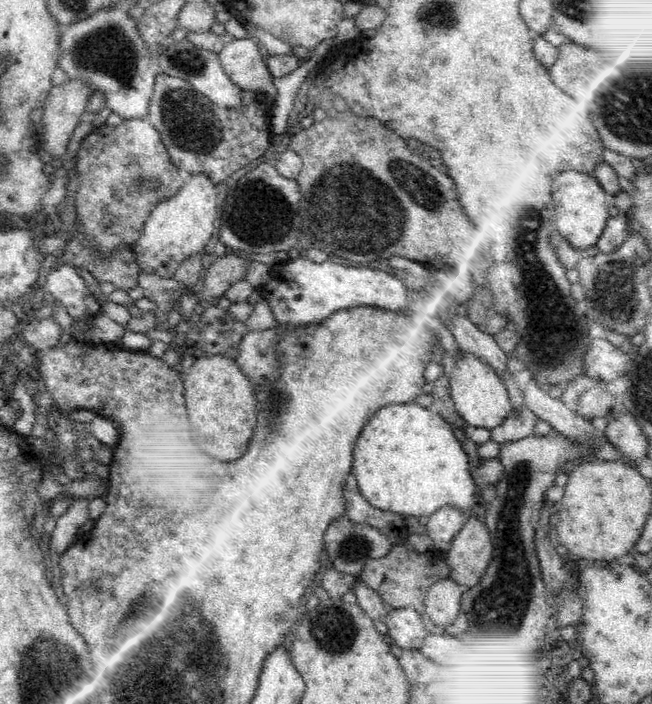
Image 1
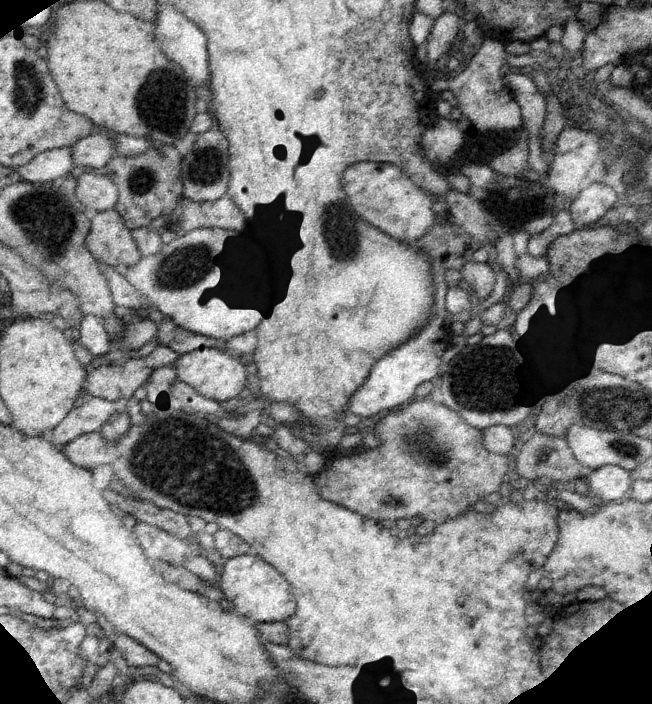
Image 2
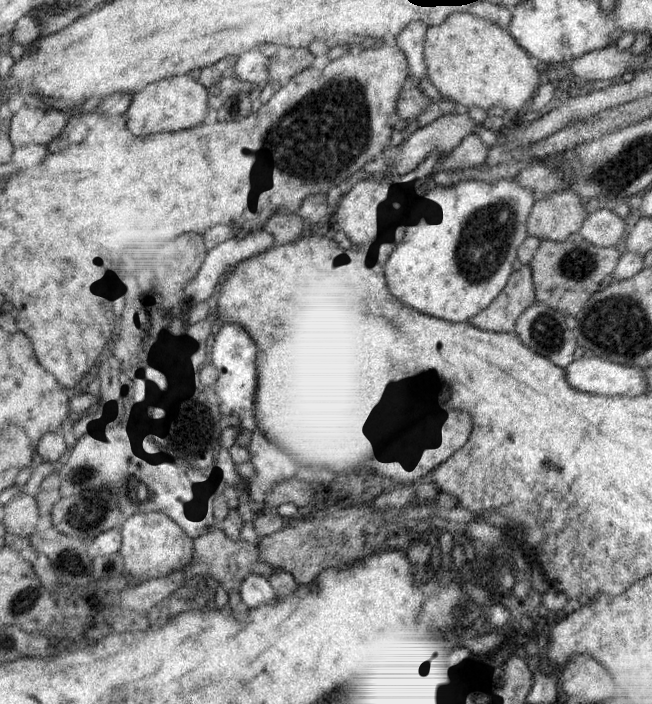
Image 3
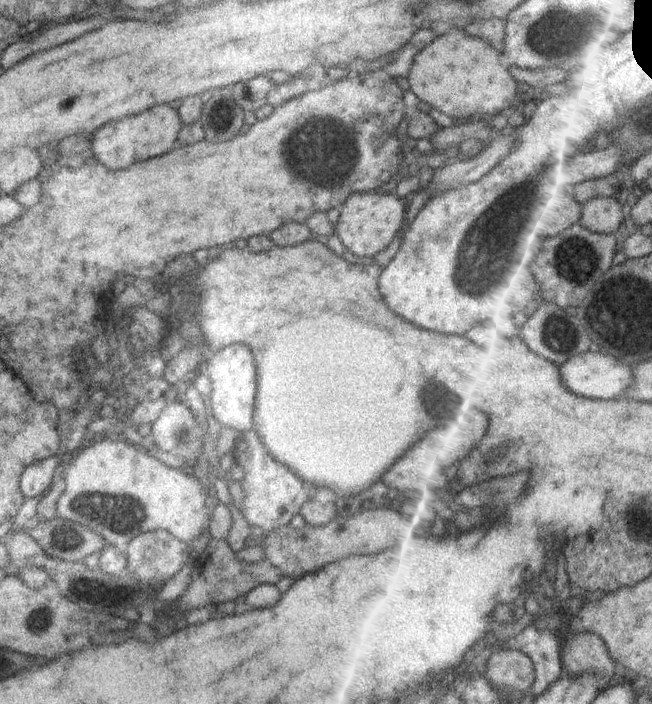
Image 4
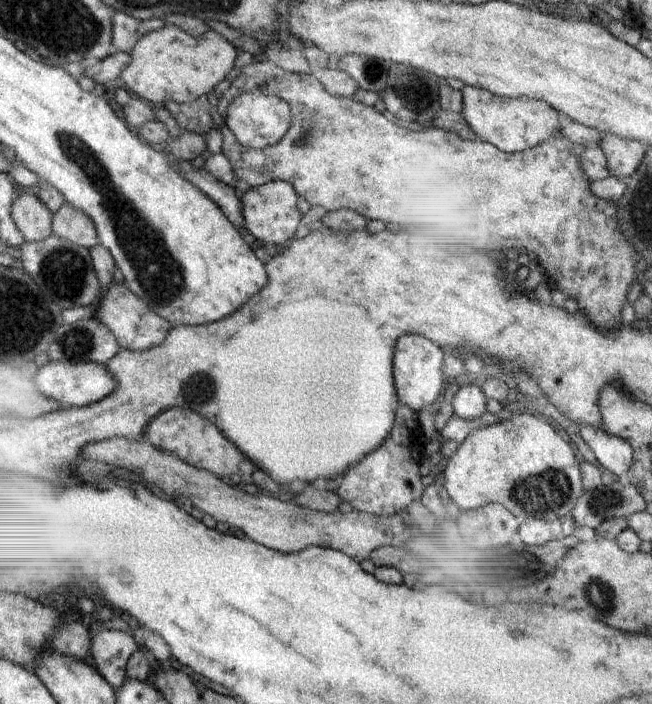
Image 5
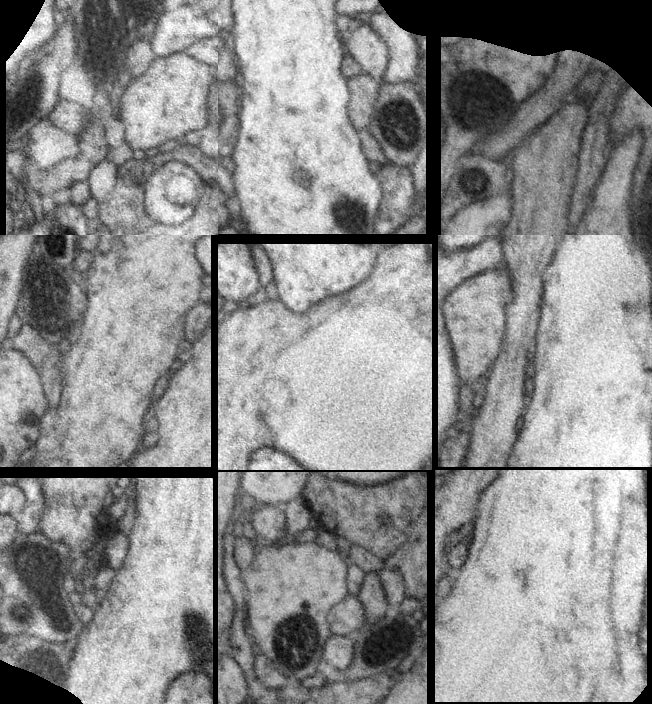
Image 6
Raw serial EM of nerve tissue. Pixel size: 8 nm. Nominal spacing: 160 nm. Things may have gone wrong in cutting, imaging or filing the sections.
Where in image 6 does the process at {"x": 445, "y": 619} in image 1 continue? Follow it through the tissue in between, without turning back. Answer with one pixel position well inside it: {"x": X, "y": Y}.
{"x": 367, "y": 47}

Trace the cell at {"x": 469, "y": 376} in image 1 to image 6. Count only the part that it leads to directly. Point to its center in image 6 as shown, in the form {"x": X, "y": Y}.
{"x": 228, "y": 266}

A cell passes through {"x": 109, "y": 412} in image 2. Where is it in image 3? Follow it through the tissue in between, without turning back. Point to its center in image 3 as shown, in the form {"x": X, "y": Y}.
{"x": 412, "y": 41}

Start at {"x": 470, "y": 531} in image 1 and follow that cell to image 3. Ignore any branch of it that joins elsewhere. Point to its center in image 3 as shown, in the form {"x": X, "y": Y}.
{"x": 560, "y": 217}

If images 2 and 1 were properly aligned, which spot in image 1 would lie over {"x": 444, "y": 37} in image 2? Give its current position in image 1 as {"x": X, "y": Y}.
{"x": 72, "y": 508}

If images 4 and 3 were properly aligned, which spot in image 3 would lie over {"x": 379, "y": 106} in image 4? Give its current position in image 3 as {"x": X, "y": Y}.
{"x": 393, "y": 88}

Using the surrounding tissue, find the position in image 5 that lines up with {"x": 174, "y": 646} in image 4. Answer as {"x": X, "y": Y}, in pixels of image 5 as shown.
{"x": 482, "y": 625}

